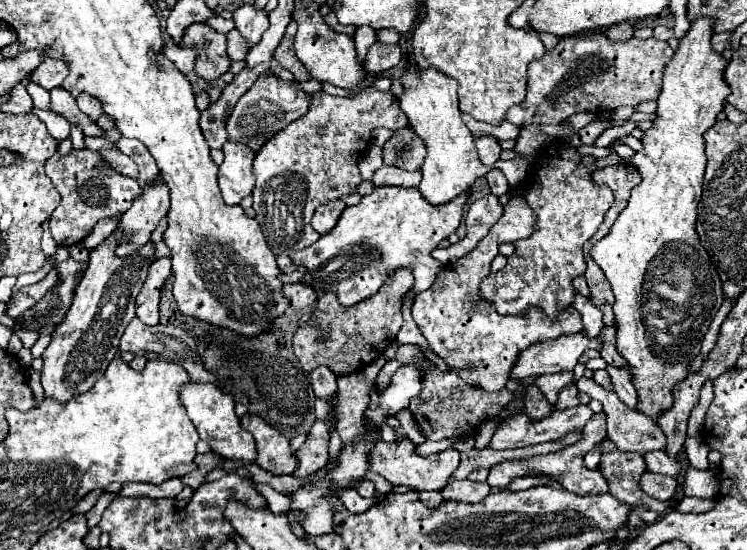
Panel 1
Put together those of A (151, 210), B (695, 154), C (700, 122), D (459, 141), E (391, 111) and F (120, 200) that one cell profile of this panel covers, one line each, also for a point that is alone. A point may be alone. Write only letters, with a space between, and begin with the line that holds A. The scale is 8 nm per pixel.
A
B C
D
E
F

